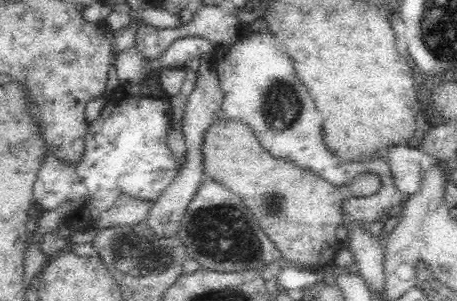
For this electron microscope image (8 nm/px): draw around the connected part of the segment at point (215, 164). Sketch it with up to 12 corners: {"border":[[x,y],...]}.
{"border":[[241,121],[205,133],[205,176],[238,194],[280,261],[329,266],[342,187],[275,158]]}

